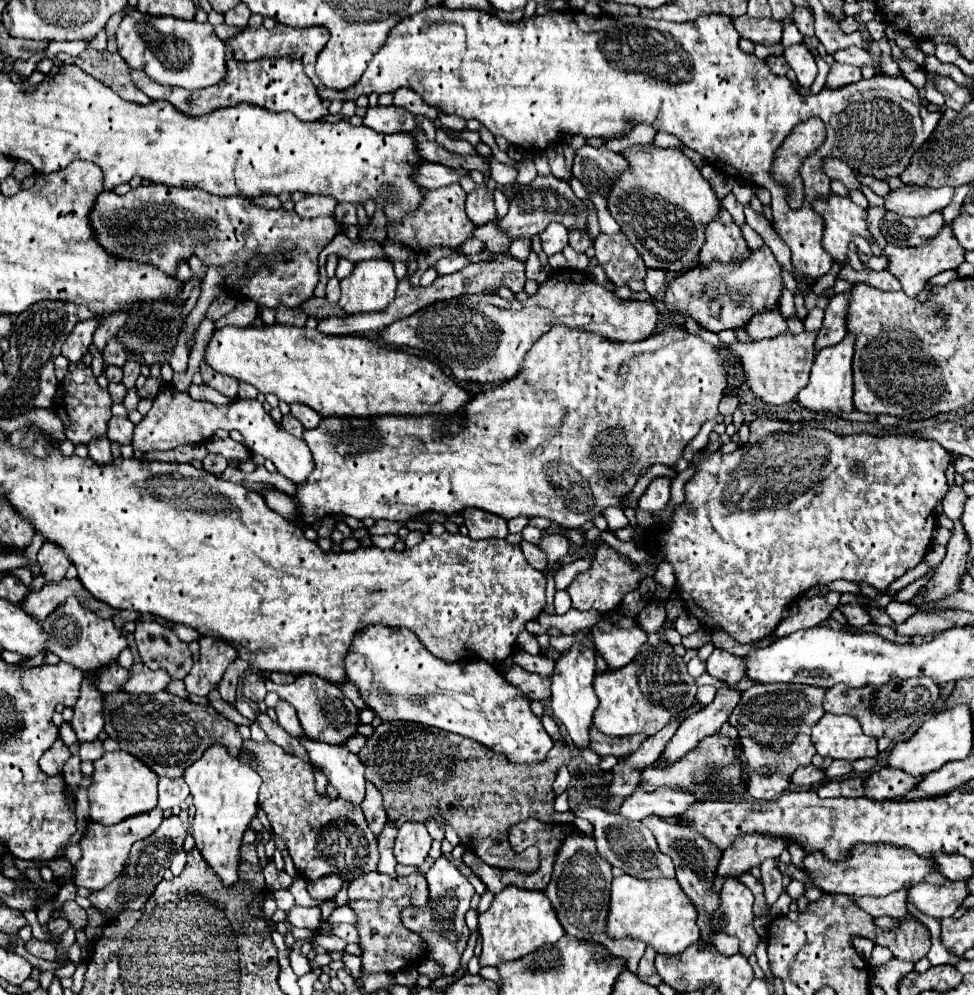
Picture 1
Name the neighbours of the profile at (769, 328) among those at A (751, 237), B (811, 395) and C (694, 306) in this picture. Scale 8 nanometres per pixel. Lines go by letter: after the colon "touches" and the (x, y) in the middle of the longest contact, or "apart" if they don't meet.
A: apart
B: apart
C: touches (759, 313)

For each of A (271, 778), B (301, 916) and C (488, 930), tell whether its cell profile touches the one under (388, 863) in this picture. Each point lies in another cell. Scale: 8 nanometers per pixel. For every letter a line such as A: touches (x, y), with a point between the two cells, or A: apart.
A: touches (378, 853)
B: apart
C: apart

